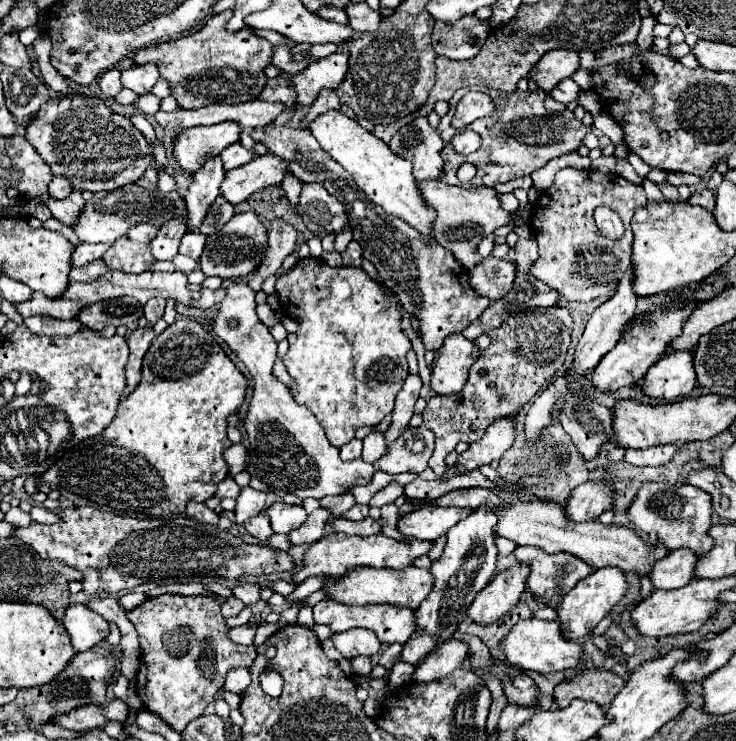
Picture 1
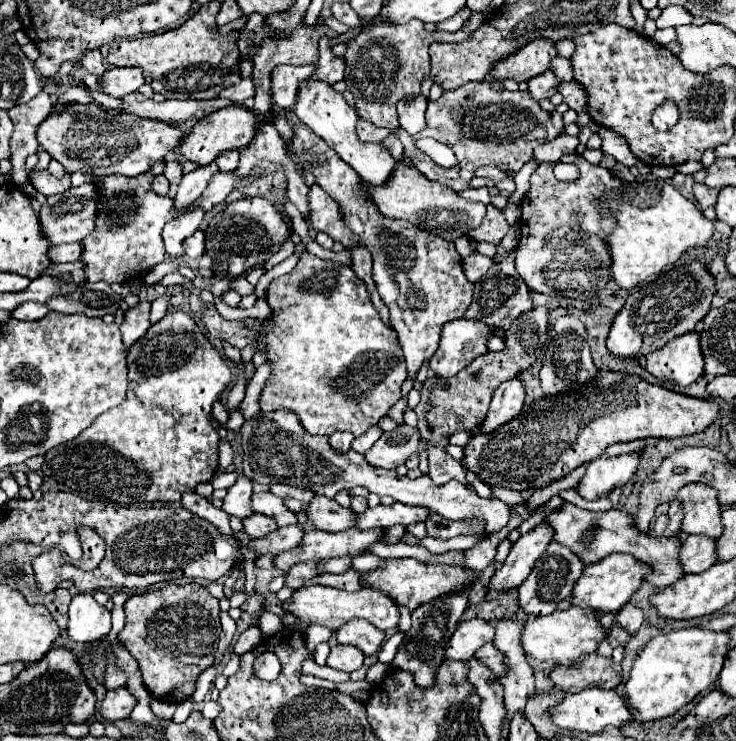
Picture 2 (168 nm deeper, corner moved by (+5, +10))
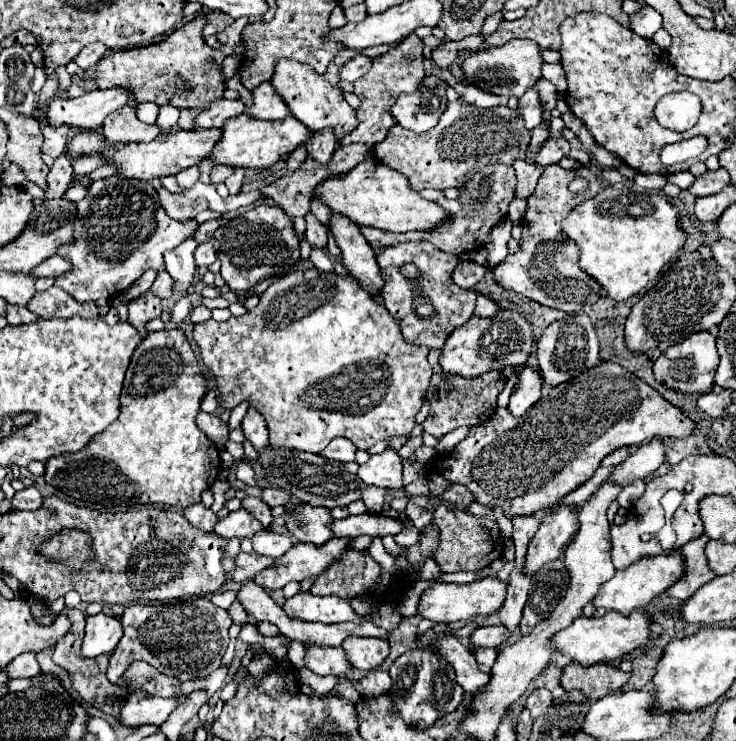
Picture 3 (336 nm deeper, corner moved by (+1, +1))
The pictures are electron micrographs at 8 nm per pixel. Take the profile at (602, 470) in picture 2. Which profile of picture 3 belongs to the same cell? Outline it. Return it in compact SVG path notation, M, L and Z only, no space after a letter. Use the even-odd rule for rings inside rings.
M651 439L649 443L643 443L627 461L615 467L611 479L615 479L617 485L629 485L637 479L649 477L665 461L665 449L667 447L661 439Z

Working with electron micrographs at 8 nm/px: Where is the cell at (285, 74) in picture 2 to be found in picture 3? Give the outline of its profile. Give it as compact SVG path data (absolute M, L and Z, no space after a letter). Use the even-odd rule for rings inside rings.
M263 83L251 91L253 95L253 105L245 109L249 117L257 119L283 119L289 111L287 105L283 105L283 99L271 89L271 83Z

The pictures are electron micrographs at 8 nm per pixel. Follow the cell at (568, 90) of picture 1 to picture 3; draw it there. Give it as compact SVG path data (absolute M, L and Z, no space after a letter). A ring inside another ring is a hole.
M527 89L527 93L523 97L519 97L519 105L517 111L523 117L525 129L531 131L535 129L541 121L543 121L543 113L541 113L541 103L539 103L539 93L537 89Z

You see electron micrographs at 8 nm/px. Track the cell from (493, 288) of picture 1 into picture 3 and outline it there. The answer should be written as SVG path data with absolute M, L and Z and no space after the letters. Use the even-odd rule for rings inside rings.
M459 259L455 271L453 271L453 281L463 287L463 289L471 289L473 285L477 285L477 281L483 279L483 275L487 273L487 269L479 263L473 261L463 261Z

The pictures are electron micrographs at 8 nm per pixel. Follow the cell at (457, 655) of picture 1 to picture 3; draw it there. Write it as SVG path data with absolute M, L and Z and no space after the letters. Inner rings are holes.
M491 625L491 627L475 629L475 633L469 639L475 647L499 649L509 641L509 637L511 637L511 631L505 625Z

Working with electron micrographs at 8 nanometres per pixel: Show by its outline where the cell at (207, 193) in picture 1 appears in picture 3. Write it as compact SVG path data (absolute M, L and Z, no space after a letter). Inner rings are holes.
M193 237L185 239L181 245L177 245L171 253L165 253L165 265L169 275L173 277L173 293L185 293L191 283L193 283L193 275L197 271L193 253L197 249L197 243L193 241Z

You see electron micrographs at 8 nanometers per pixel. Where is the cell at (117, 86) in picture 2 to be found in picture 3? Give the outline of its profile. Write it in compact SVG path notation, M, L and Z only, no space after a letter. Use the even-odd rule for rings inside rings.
M125 89L91 91L77 99L53 99L45 109L45 119L49 127L69 125L77 131L95 131L101 127L103 119L115 109L127 105L131 93Z

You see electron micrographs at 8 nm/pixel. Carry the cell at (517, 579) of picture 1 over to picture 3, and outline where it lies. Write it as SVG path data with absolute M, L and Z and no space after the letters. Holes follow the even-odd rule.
M561 505L555 511L547 511L539 531L529 543L525 561L527 573L535 573L545 563L561 559L567 545L575 537L577 529L579 529L579 517L573 511L573 507Z

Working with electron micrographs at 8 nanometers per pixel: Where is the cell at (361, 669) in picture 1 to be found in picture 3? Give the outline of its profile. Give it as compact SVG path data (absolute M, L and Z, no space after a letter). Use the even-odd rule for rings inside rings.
M315 643L305 645L305 667L317 675L351 675L351 667L347 665L345 653L341 647L323 647Z

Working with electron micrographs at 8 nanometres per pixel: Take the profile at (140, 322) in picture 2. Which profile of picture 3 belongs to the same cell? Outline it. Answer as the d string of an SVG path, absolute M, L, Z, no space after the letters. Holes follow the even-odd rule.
M151 291L141 295L139 299L129 301L129 321L131 321L131 325L135 325L139 329L141 337L147 335L145 323L159 315L161 315L161 299L157 295L153 295Z

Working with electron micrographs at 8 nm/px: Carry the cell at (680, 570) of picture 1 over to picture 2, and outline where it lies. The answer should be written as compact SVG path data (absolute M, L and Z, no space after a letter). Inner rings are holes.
M685 536L681 538L679 548L679 566L685 574L699 574L713 566L715 558L715 540L707 536Z

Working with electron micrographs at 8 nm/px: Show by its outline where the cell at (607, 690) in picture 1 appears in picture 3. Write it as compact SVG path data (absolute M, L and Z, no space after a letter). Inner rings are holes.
M569 663L561 675L561 687L581 689L585 697L597 701L609 693L621 691L621 687L629 681L629 673L621 671L619 667L611 667L607 663L595 663L583 667L579 663Z

